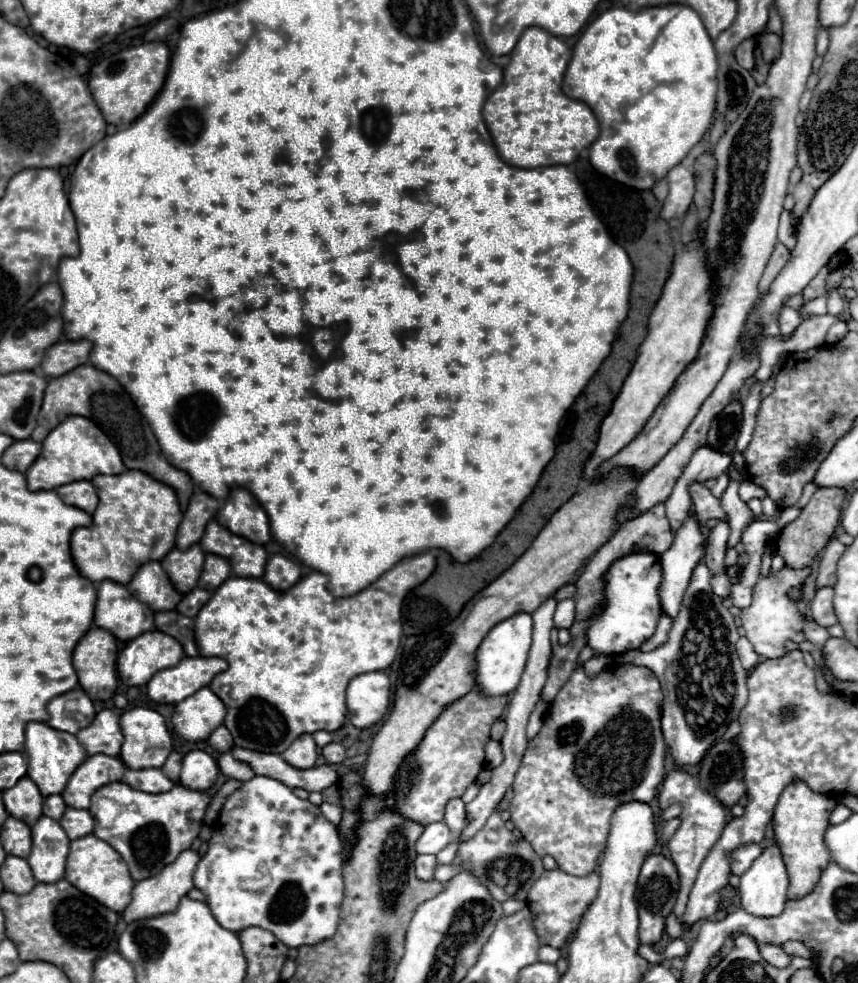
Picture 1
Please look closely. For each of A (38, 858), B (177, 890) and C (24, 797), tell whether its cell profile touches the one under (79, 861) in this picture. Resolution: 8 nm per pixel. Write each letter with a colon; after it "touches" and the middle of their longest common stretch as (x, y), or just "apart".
A: touches (66, 859)
B: touches (130, 900)
C: apart

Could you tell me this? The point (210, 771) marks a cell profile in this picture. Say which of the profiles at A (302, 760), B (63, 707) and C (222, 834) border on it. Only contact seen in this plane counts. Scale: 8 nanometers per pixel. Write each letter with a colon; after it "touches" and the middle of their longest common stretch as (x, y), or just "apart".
A: apart
B: apart
C: apart

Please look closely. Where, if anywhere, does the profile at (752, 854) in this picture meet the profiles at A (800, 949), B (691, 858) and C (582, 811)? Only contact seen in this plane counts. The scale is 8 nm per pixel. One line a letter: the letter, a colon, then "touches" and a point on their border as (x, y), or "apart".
A: apart
B: apart
C: apart

